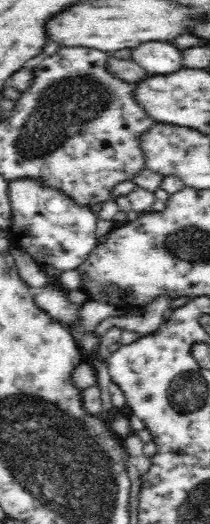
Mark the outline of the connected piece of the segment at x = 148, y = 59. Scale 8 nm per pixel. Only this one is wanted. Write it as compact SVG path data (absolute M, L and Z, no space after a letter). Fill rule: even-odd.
M161 41L143 43L137 49L133 49L133 61L153 75L167 75L175 73L177 69L183 69L181 51L175 45Z

